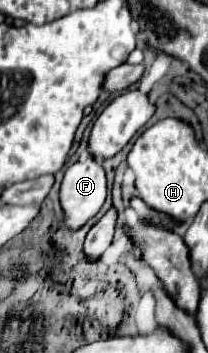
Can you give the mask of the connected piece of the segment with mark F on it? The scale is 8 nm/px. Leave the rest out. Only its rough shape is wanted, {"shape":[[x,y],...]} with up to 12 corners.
{"shape":[[92,157],[66,169],[64,227],[82,229],[104,205],[106,175]]}

